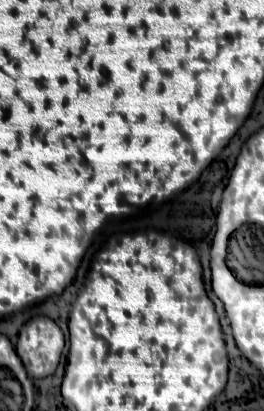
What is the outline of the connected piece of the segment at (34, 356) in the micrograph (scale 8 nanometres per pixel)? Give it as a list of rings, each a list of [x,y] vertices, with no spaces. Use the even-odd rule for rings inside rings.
[[[32,317],[22,325],[16,353],[32,379],[48,377],[56,371],[64,349],[64,333],[50,317]]]

